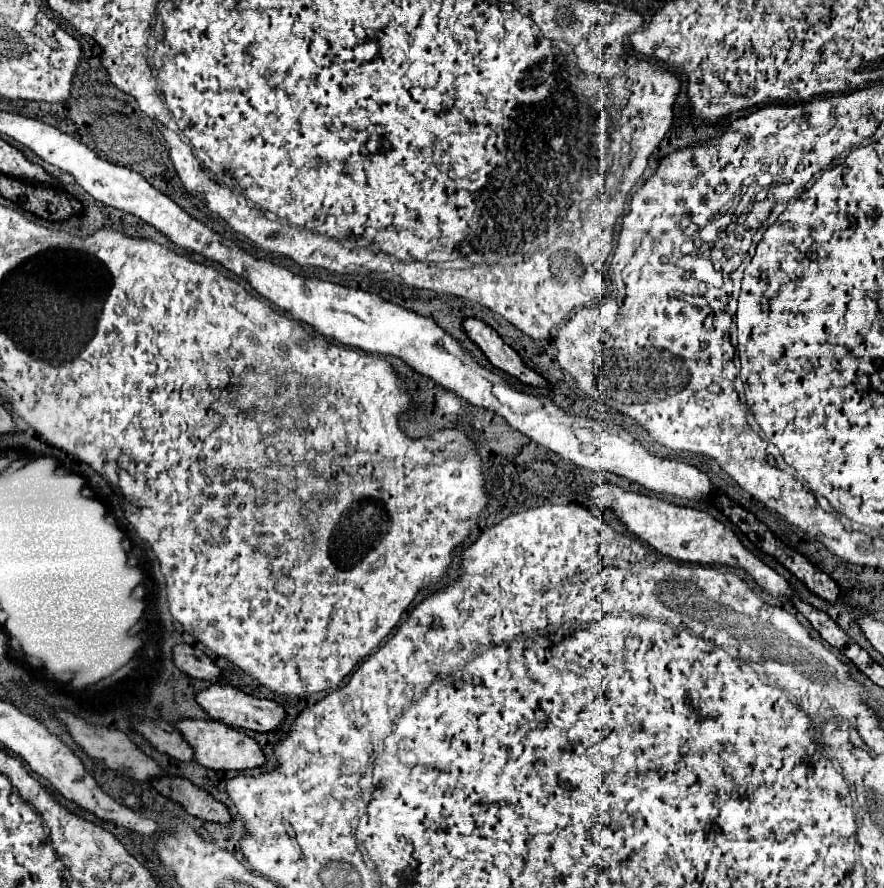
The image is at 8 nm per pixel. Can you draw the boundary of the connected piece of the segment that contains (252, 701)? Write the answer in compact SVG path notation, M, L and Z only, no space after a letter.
M211 684L203 690L197 692L195 700L199 702L199 706L217 722L223 722L223 724L229 724L231 728L247 728L247 730L257 730L257 732L269 732L269 730L275 730L281 726L283 718L285 718L285 710L273 702L273 700L259 700L259 698L253 698L229 684Z

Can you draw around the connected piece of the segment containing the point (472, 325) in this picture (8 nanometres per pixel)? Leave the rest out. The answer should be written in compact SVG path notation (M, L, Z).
M473 318L473 320L465 320L463 328L465 328L467 336L485 352L485 356L489 358L489 362L495 368L515 376L523 384L529 384L535 388L547 388L549 386L541 374L537 374L535 370L531 370L523 364L519 354L511 346L507 346L491 326Z

